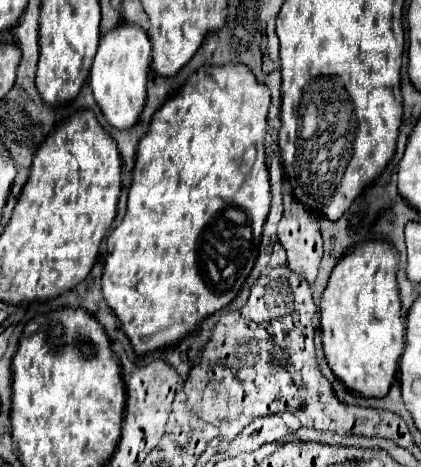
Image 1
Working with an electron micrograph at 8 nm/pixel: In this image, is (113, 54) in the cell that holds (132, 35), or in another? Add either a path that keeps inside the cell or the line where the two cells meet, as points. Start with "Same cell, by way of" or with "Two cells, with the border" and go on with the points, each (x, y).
Same cell, by way of (121, 40)

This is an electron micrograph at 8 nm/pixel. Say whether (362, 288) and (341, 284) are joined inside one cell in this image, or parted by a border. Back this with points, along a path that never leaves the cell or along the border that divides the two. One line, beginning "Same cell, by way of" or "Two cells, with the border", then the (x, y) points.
Same cell, by way of (350, 289)

